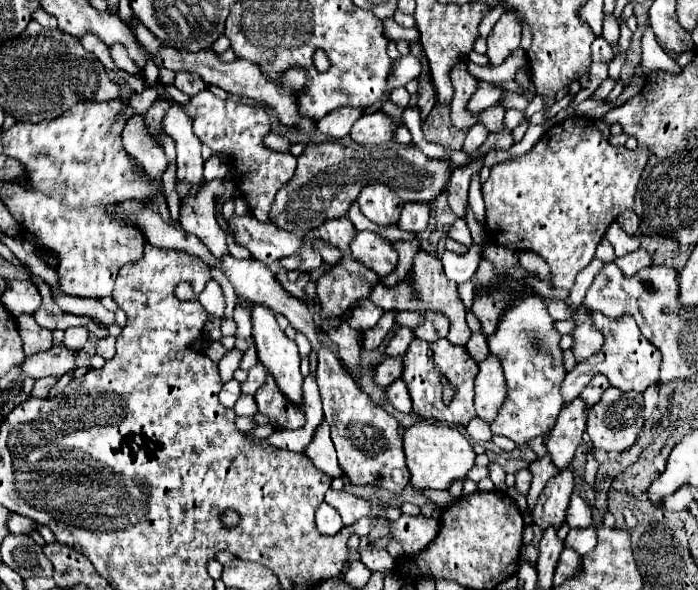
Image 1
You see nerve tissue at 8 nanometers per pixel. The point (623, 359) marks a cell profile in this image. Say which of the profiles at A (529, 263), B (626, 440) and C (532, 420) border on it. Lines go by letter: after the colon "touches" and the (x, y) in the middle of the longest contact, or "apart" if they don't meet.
A: apart
B: touches (627, 390)
C: touches (560, 389)

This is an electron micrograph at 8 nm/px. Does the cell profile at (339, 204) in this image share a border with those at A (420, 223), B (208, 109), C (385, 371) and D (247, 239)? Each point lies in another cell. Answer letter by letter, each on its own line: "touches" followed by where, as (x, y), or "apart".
A: touches (415, 201)
B: touches (280, 187)
C: apart
D: touches (286, 230)

